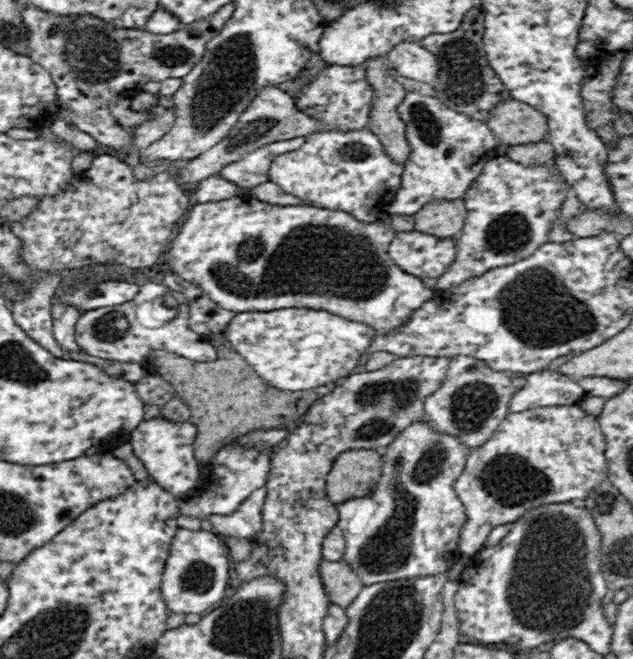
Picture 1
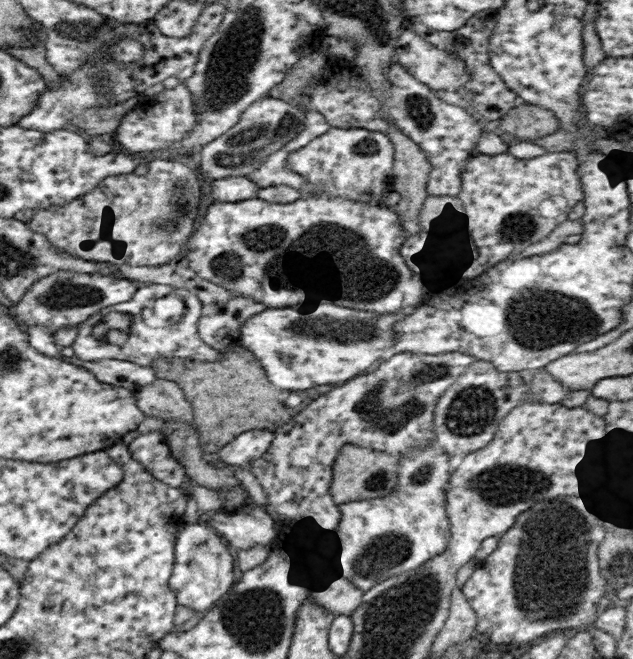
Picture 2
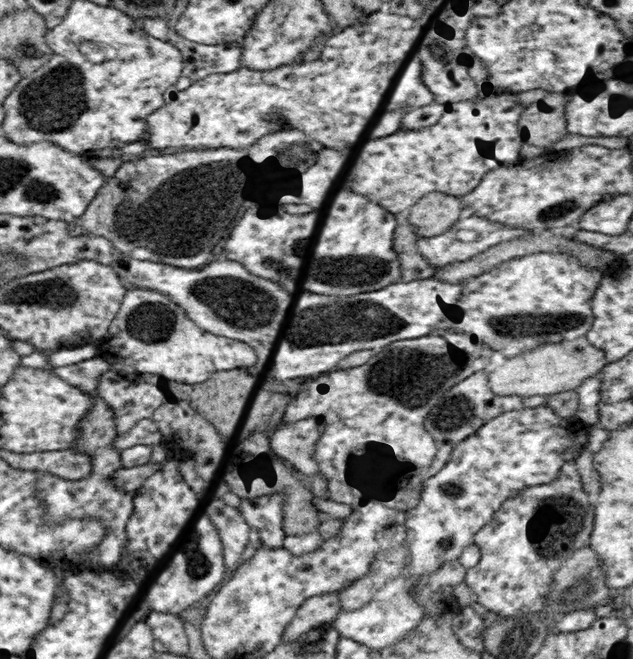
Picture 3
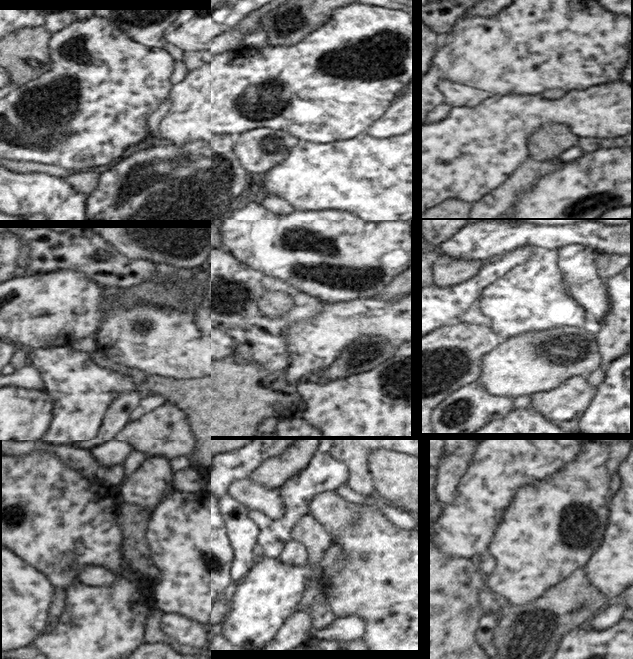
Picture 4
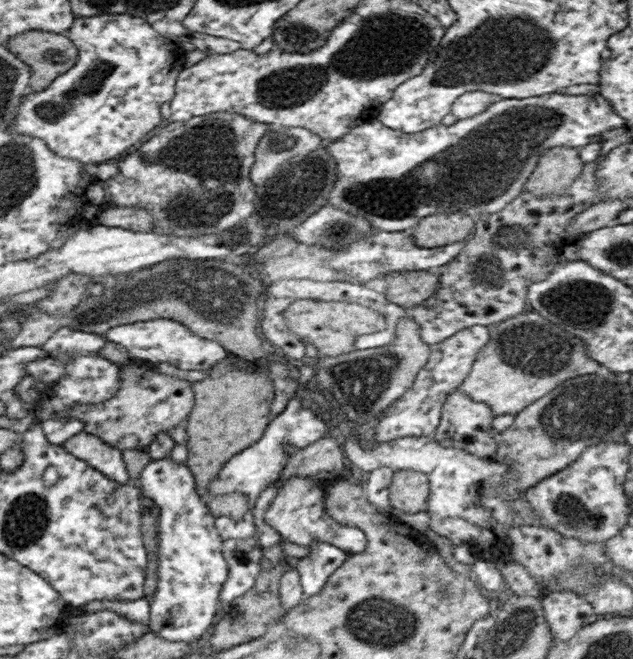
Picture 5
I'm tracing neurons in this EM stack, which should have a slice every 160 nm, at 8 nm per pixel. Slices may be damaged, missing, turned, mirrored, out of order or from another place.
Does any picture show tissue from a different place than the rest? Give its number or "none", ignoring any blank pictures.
none

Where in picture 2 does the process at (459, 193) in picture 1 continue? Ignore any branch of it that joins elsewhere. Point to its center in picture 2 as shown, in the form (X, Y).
(447, 134)

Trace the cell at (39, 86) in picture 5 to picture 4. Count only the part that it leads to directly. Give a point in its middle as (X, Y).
(24, 55)

